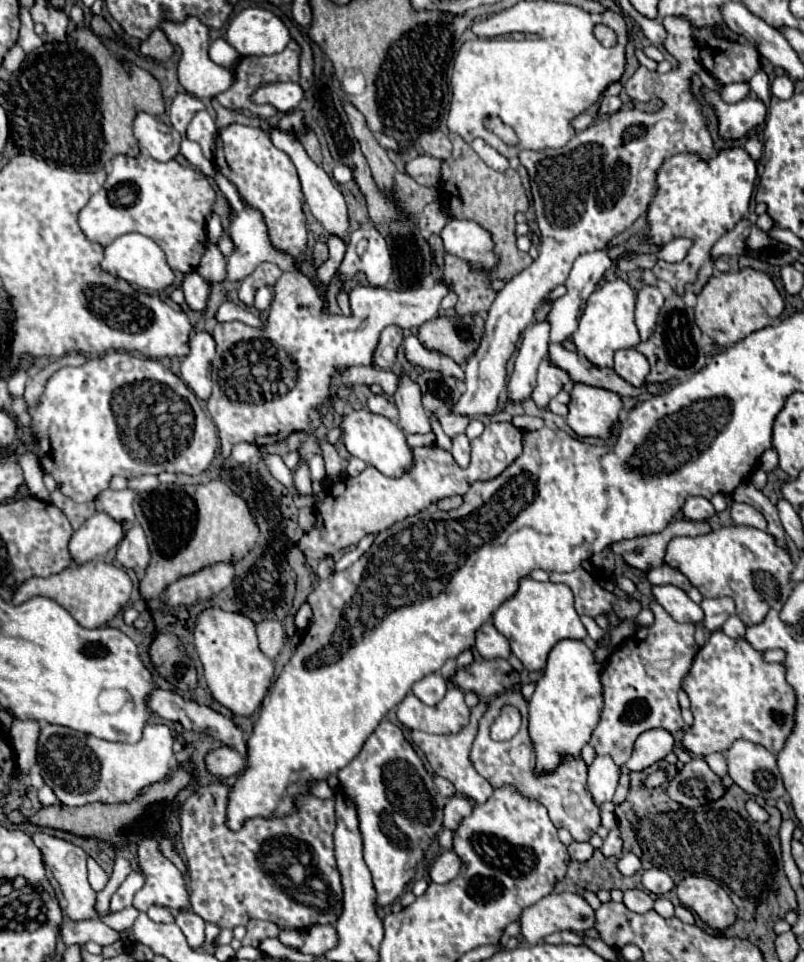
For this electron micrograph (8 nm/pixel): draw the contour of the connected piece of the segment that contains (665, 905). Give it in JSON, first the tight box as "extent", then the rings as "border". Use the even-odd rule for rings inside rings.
{"extent":[655,897,675,917],"border":[[[659,897],[659,899],[655,901],[655,911],[657,911],[661,917],[673,917],[673,915],[675,915],[673,903],[671,903],[669,899],[665,899],[665,897]]]}

